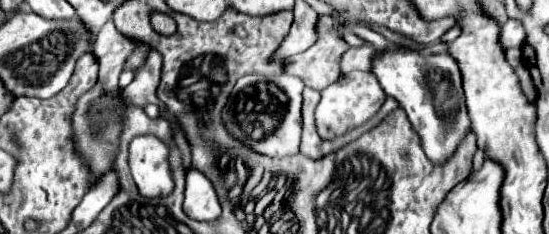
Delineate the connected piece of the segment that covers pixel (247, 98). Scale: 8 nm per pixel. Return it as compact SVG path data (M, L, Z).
M244 75L236 81L228 103L222 109L222 125L234 139L254 153L274 159L296 155L302 129L302 89L304 83L292 75Z

